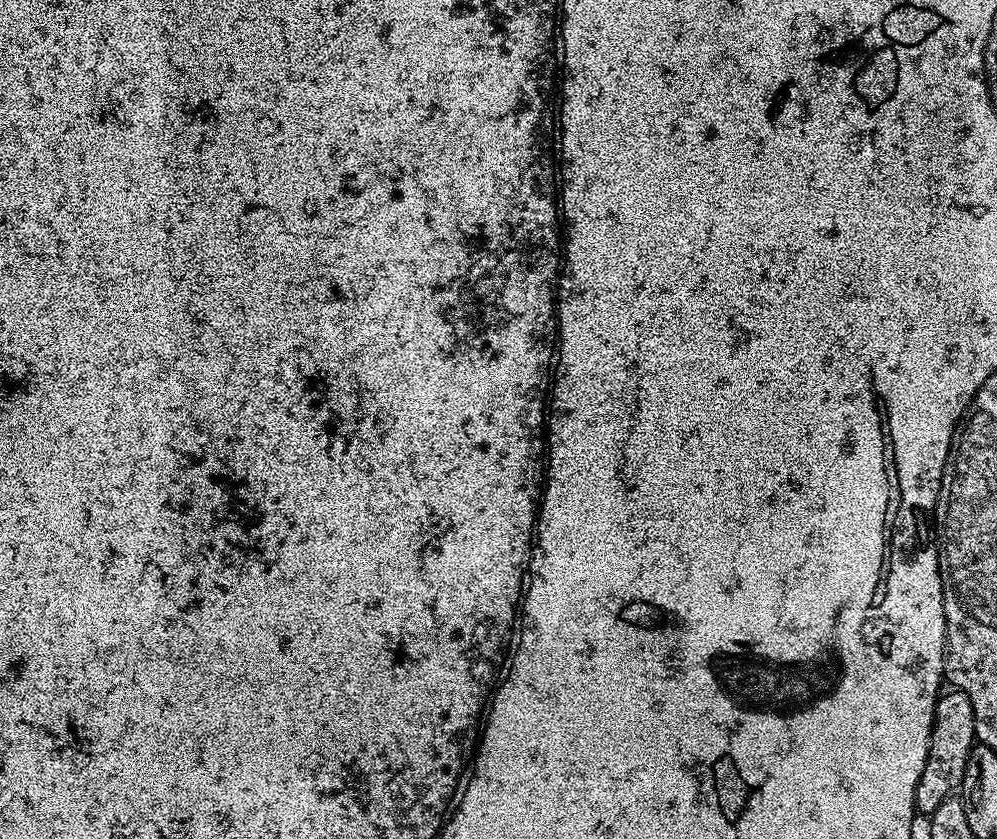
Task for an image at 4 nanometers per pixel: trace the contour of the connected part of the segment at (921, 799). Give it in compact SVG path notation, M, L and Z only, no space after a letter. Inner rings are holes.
M959 690L945 691L936 701L926 770L922 770L922 778L918 778L917 813L931 814L942 805L942 802L954 796L957 789L963 785L966 758L970 758L970 750L975 743L977 743L976 723L974 722L974 706L970 698L966 698L966 694Z

